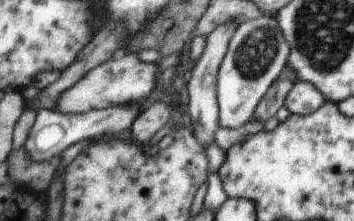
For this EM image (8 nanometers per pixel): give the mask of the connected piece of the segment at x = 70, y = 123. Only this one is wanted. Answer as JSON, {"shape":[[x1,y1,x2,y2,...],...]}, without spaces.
{"shape":[[134,103,134,105,122,105,122,107,110,107,104,111,94,111,88,115,64,115,64,113,54,113,50,109,42,109,38,123,32,127,28,140,26,141,26,151,32,159,52,159,54,155,64,153,66,149,70,149,72,145,76,145,82,139,88,137,100,137,104,133,124,133,128,129,133,129,133,125,142,115,142,104]]}

